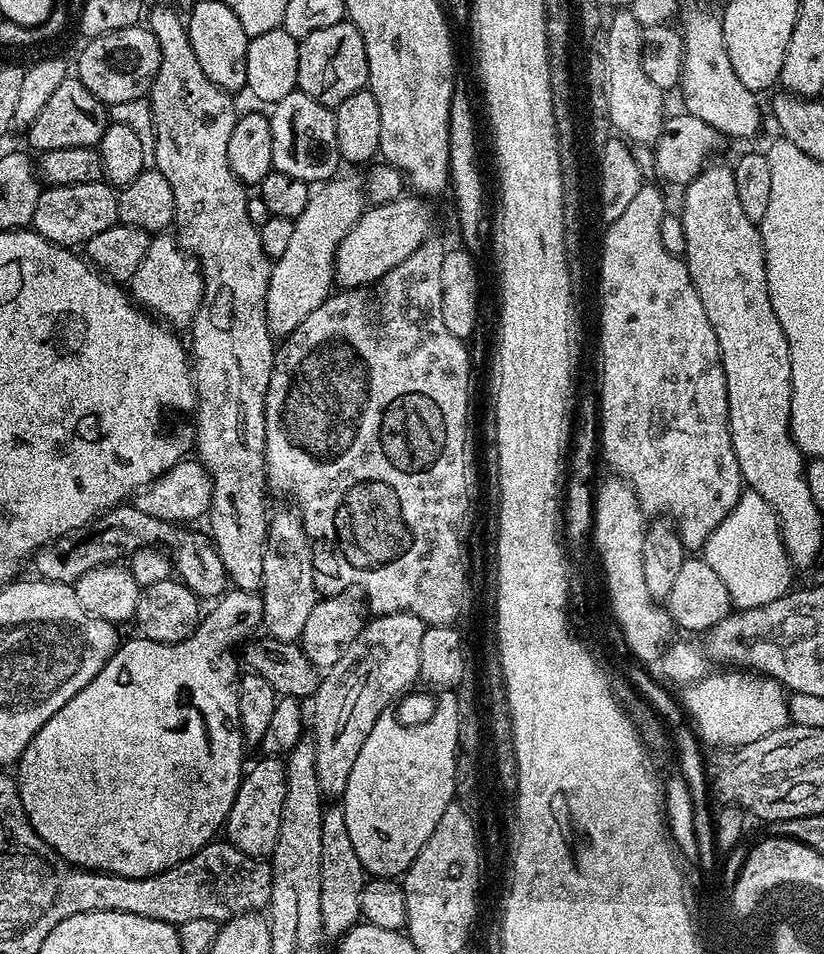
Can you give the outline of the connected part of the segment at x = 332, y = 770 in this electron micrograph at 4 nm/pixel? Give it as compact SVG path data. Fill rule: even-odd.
M409 612L369 619L358 638L346 646L346 654L323 673L316 695L310 700L310 739L316 748L321 797L343 797L350 782L350 770L354 770L354 761L362 751L362 742L370 738L374 722L413 687L412 683L420 680L419 658L425 629L424 621Z

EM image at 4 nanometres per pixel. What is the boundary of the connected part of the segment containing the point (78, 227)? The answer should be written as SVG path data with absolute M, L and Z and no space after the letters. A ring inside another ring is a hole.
M82 182L70 186L53 184L45 187L38 198L38 206L34 206L31 231L61 248L75 249L76 244L87 245L94 234L102 234L102 230L117 224L117 195L117 189L107 182Z

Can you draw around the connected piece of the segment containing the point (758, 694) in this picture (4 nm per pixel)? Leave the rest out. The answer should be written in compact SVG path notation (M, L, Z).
M740 670L723 672L726 673L707 674L685 685L681 691L683 694L680 694L681 707L705 745L737 748L757 741L789 723L788 700L785 691L775 680Z

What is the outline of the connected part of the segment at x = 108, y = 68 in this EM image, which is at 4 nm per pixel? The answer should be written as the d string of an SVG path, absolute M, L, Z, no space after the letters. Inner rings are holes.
M135 24L126 30L114 30L110 34L91 37L85 44L88 45L81 50L76 64L74 60L74 72L82 82L82 86L86 86L90 94L94 94L94 98L98 98L105 106L111 106L125 104L131 100L143 100L151 93L152 83L160 65L160 47L158 38L154 38L154 34L148 27Z

